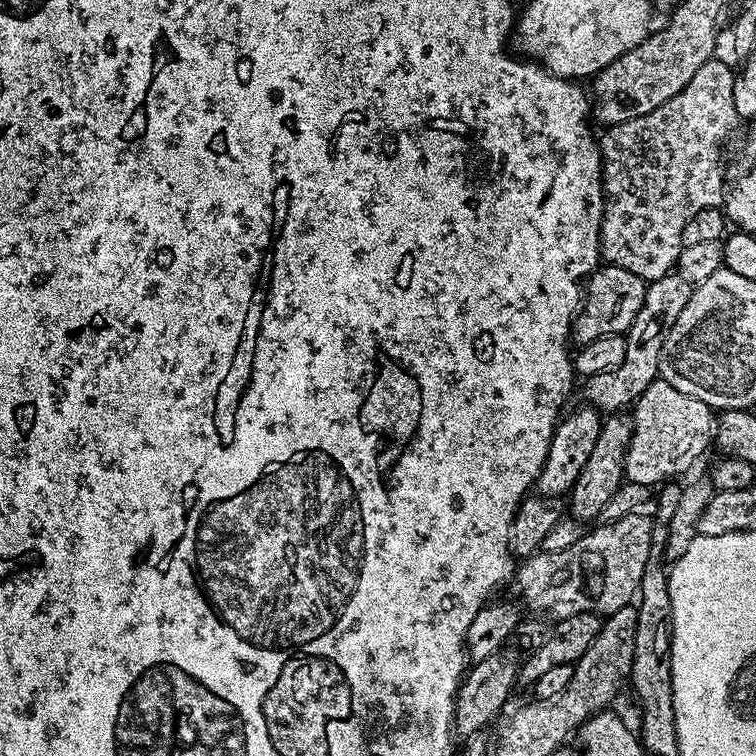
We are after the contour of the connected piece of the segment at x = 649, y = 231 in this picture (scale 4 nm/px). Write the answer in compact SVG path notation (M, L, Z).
M713 58L708 60L680 93L674 95L669 101L656 110L643 114L642 117L631 118L630 121L609 127L605 136L599 137L600 146L600 179L604 181L604 213L600 227L600 255L604 264L622 266L622 270L630 270L630 274L638 274L646 282L651 282L669 275L679 265L680 250L684 247L682 230L698 210L707 208L720 208L726 195L726 155L724 156L724 143L732 136L732 131L742 124L742 117L734 110L734 82L736 72L724 60Z

